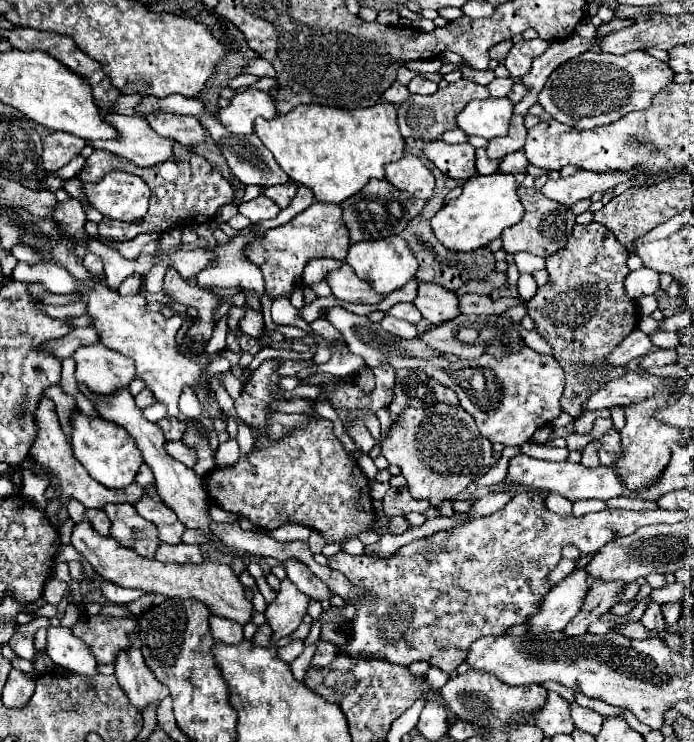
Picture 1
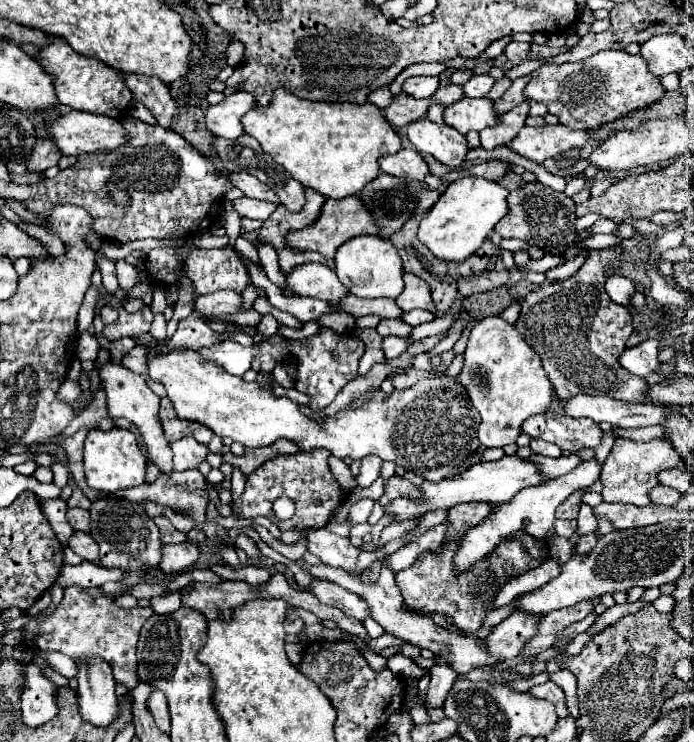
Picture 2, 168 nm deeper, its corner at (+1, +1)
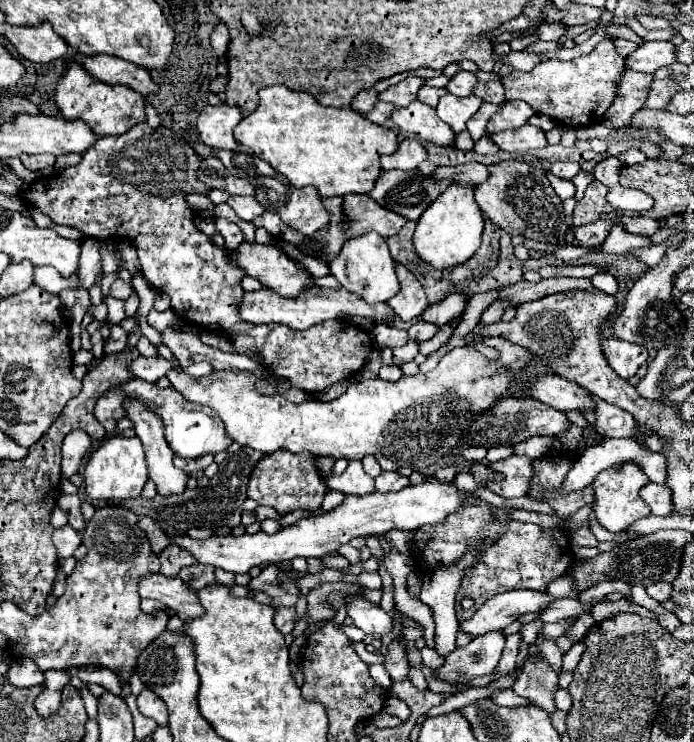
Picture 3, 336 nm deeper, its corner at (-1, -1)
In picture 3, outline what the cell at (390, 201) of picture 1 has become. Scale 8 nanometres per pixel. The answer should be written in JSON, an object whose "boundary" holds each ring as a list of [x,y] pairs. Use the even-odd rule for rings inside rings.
{"boundary":[[[389,170],[377,178],[375,188],[369,192],[369,196],[381,206],[403,214],[409,220],[419,220],[423,210],[433,200],[437,200],[437,196],[449,184],[451,180],[435,180],[431,176],[421,174],[421,170]]]}

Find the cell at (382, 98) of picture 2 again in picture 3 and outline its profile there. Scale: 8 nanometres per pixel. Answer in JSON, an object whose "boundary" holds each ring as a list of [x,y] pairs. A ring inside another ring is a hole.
{"boundary":[[[369,88],[369,90],[361,90],[361,94],[357,94],[357,98],[353,98],[349,106],[359,114],[367,114],[375,102],[377,102],[377,92]]]}

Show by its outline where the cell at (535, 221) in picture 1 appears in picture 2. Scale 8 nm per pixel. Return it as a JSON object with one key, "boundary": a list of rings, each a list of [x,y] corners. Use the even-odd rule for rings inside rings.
{"boundary":[[[509,170],[499,184],[509,190],[509,214],[495,226],[501,238],[517,238],[529,246],[541,248],[543,252],[563,252],[569,244],[575,242],[577,216],[573,198],[539,182],[523,182],[513,170]]]}

